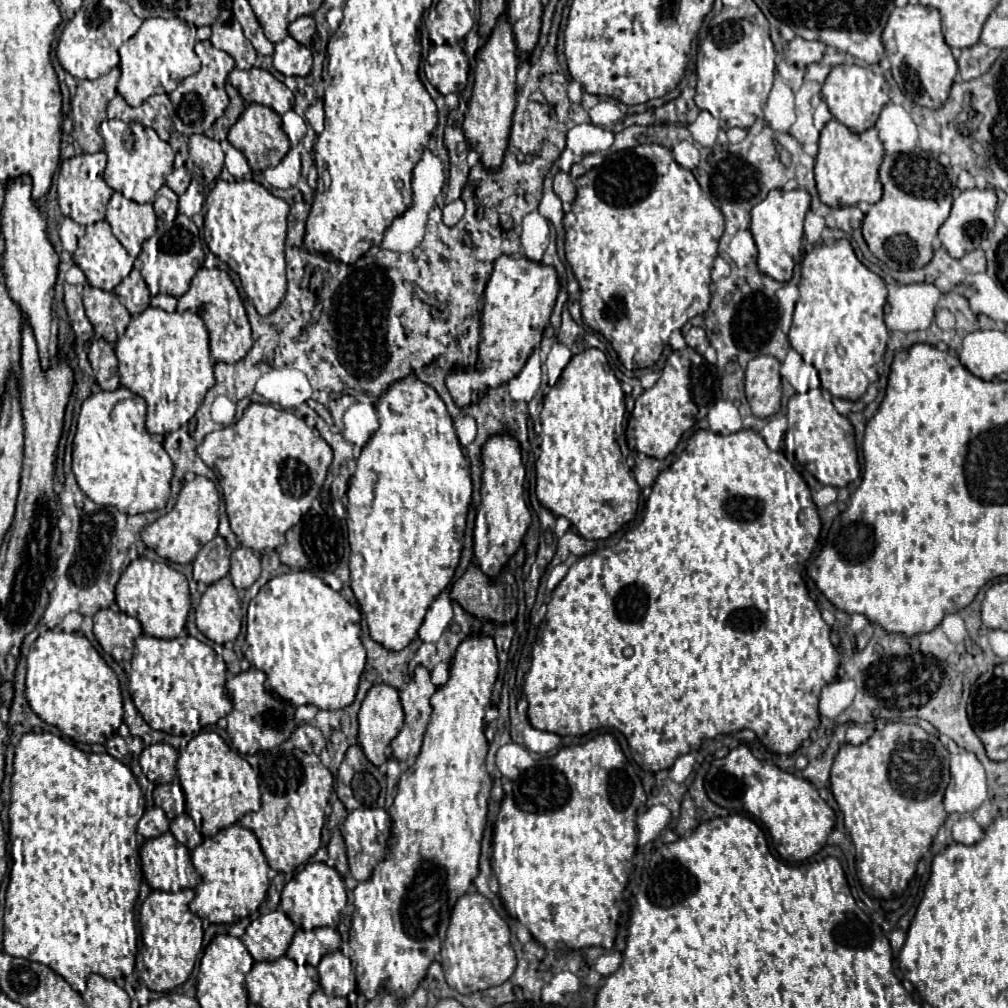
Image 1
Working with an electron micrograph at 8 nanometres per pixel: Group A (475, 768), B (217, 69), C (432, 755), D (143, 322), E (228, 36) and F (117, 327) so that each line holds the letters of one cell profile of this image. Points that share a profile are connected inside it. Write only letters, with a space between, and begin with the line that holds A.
A C
B
D
E
F

